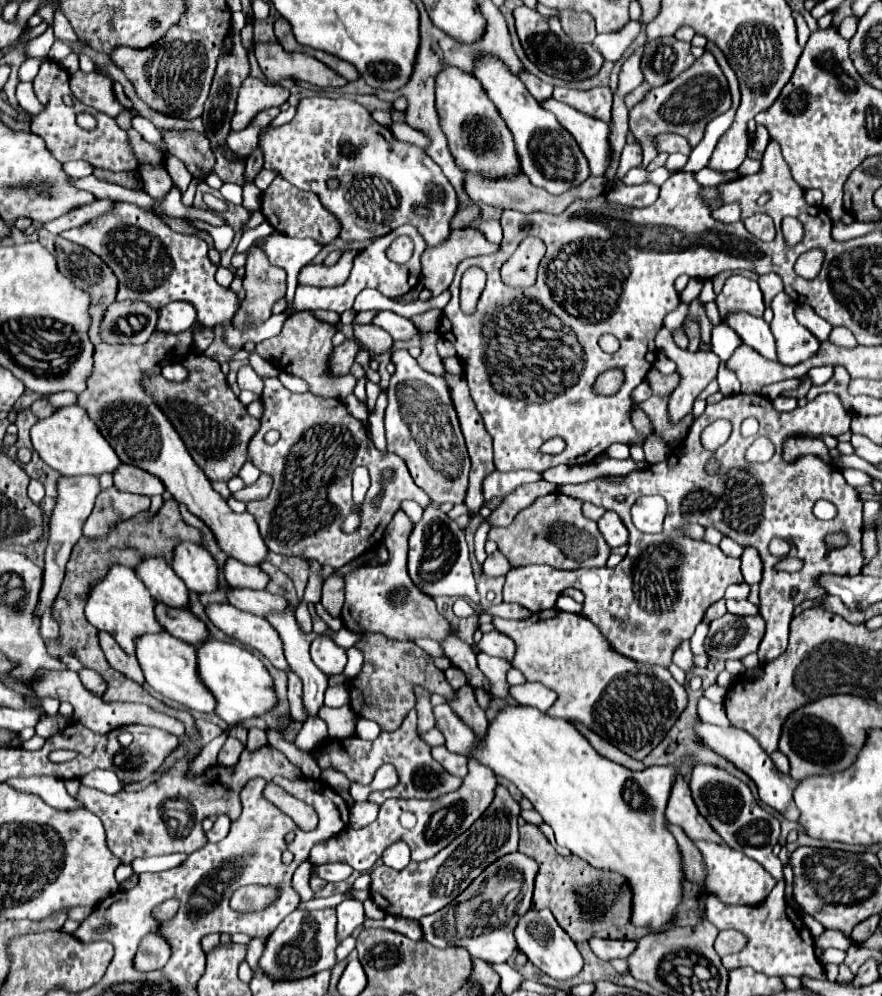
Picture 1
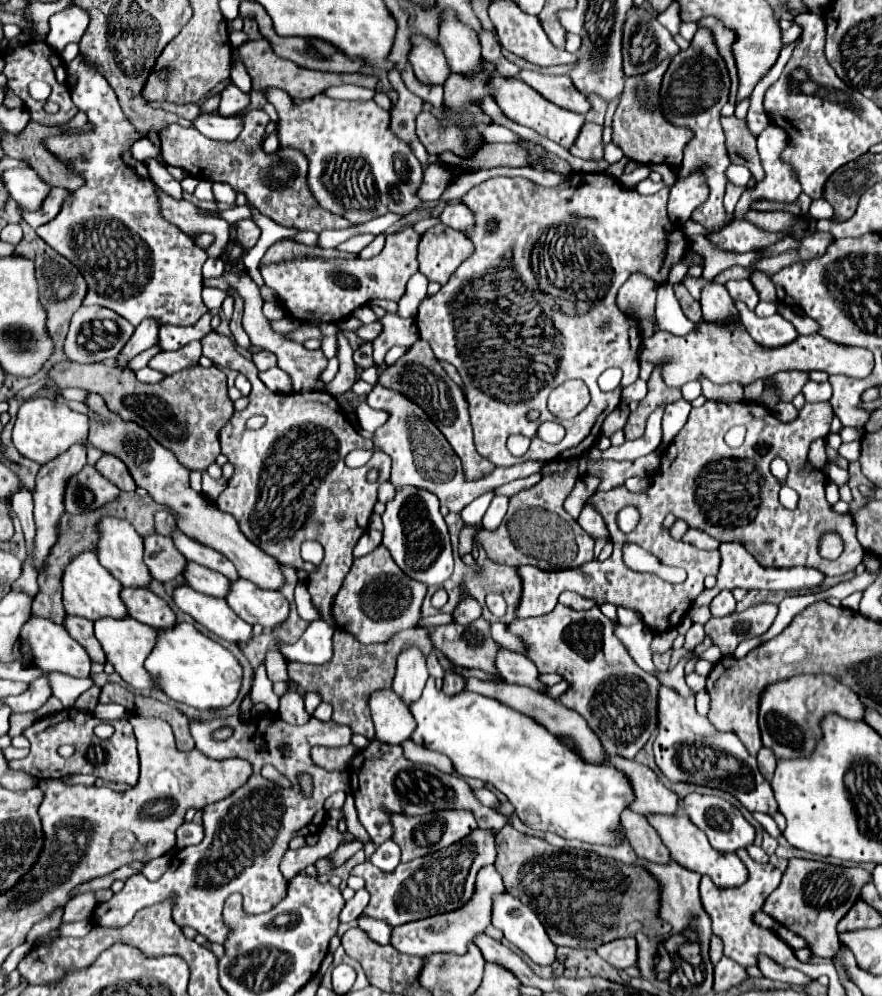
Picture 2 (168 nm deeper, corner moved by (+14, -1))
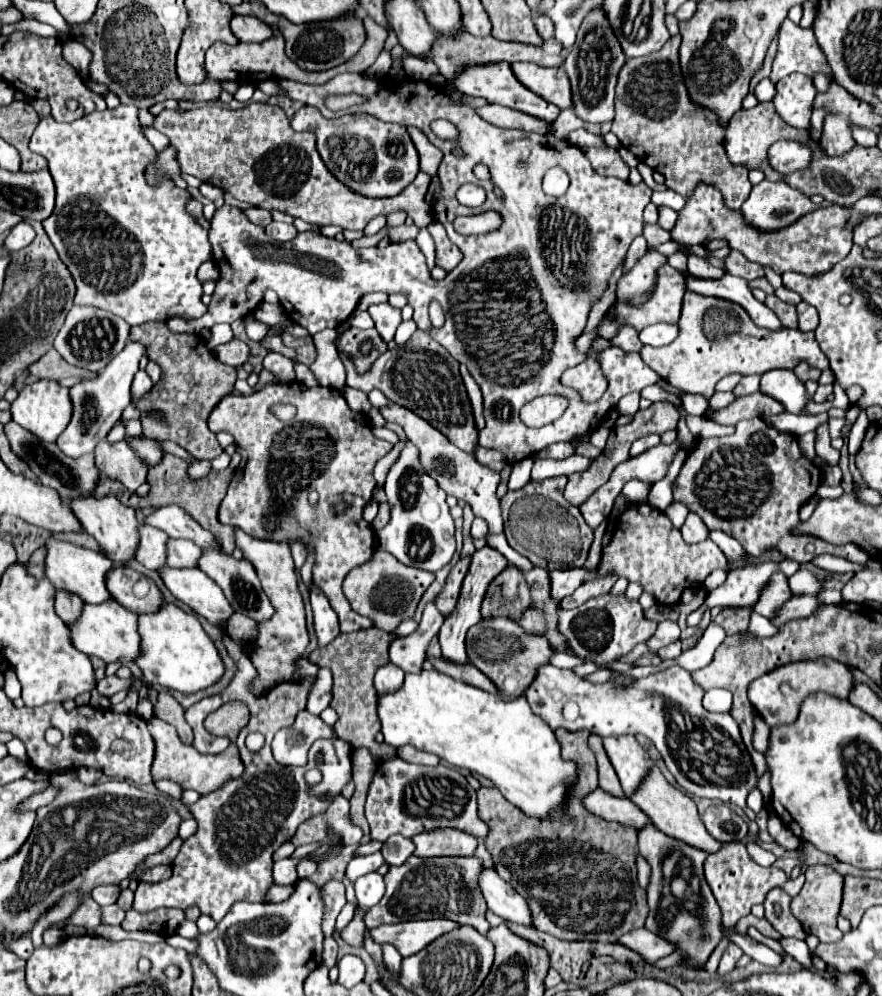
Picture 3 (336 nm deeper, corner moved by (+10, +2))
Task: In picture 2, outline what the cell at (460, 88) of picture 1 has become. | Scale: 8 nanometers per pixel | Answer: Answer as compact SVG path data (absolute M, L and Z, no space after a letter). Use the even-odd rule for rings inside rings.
M413 37L411 51L409 51L409 63L423 83L439 83L443 85L449 77L449 65L445 61L443 49L429 41L427 37Z

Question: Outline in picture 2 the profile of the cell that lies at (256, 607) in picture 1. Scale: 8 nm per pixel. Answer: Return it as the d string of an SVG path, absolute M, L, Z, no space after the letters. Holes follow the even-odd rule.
M187 561L185 573L181 573L195 591L207 593L211 597L225 597L229 591L229 579L217 571L205 569L203 565L197 565L193 561Z

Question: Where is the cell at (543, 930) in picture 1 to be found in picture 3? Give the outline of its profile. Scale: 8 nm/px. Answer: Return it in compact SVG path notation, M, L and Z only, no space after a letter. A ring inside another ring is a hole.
M485 868L479 878L481 892L485 896L485 902L489 910L503 920L511 920L521 926L533 926L531 910L521 894L513 890L493 868Z

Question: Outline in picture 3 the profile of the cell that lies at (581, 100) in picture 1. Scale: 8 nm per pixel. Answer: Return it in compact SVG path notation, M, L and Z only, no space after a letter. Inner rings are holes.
M517 62L511 64L517 78L535 94L543 96L547 102L559 108L573 108L571 84L563 68L543 68L537 64Z

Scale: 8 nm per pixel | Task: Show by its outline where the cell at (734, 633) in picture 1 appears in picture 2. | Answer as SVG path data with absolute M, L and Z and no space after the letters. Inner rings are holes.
M773 603L755 605L743 613L731 613L727 617L711 617L705 623L705 631L713 637L713 643L721 647L723 655L733 655L735 647L751 637L763 635L775 621L779 607Z

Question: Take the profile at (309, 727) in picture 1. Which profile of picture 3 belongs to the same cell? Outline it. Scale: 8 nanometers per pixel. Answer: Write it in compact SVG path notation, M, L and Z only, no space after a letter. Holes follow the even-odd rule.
M321 668L315 676L315 684L311 686L309 690L309 696L307 696L307 710L311 714L321 714L329 704L331 704L331 672L329 668Z

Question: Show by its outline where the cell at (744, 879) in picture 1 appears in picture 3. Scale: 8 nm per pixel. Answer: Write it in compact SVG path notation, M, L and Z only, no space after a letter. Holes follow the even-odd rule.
M655 766L653 768L653 774L649 774L649 778L645 780L645 786L641 786L641 790L637 790L637 794L633 794L633 802L651 818L653 826L657 830L661 830L663 834L675 838L675 840L681 840L697 850L705 850L707 854L715 854L721 850L721 842L717 842L703 826L699 814L697 814L697 806L695 802L683 794L681 790L677 790L675 786L671 786L663 774L659 772L659 768Z

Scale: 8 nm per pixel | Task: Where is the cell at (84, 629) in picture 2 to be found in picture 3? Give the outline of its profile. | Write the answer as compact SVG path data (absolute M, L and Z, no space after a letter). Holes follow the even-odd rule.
M57 590L57 594L55 594L55 612L57 612L57 616L61 616L61 620L65 624L73 626L81 618L83 602L81 602L81 598L77 598L69 592Z

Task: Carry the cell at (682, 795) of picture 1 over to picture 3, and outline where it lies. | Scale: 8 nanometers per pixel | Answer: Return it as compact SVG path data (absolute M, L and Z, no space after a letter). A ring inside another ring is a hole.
M635 736L603 738L603 746L621 780L625 796L631 798L649 774L649 770L655 766L655 762L649 758L647 750L637 744Z

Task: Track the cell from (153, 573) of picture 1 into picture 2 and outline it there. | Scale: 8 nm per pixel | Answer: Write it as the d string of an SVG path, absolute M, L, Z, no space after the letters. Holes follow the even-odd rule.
M103 517L99 521L99 543L95 549L101 565L121 581L123 587L147 587L151 581L149 569L143 563L143 539L141 535L137 535L137 531L133 529L133 525L129 525L129 521L125 519L117 519L117 517Z

